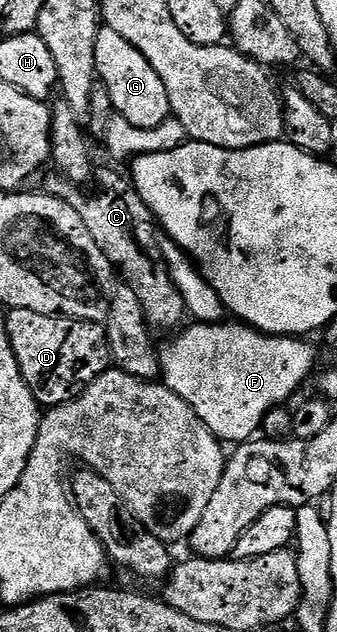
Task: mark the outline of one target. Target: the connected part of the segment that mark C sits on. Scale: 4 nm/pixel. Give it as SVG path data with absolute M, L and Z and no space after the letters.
M104 173L100 177L100 190L87 197L83 188L73 185L63 176L55 176L49 179L46 192L51 197L61 197L67 205L74 207L74 211L78 211L78 215L82 215L90 235L94 235L94 243L98 243L98 247L102 247L112 260L127 289L138 295L138 303L142 303L149 326L157 330L175 330L181 324L179 321L186 317L183 297L160 254L156 239L158 222L150 207L146 207L142 195L138 195L135 185L125 174L123 177L120 173Z

